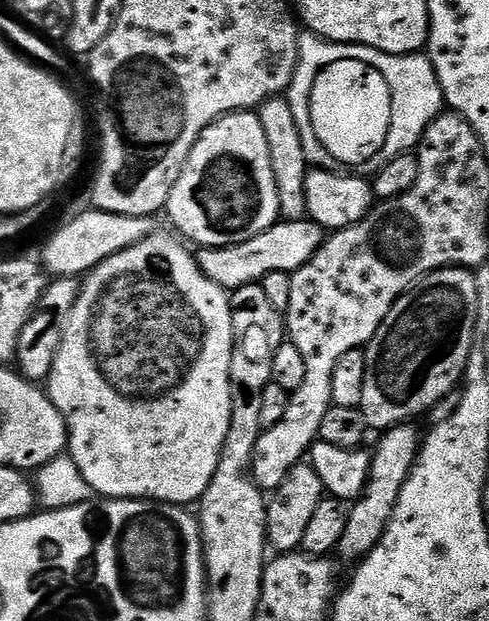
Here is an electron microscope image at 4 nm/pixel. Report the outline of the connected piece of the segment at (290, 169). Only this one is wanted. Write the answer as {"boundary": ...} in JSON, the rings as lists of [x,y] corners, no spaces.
{"boundary":[[[286,96],[270,97],[259,106],[257,112],[265,139],[269,142],[269,159],[273,159],[273,175],[277,179],[279,216],[284,221],[302,221],[307,217],[305,203],[305,179],[309,172],[307,149],[303,146],[303,133],[299,130],[297,110]]]}

